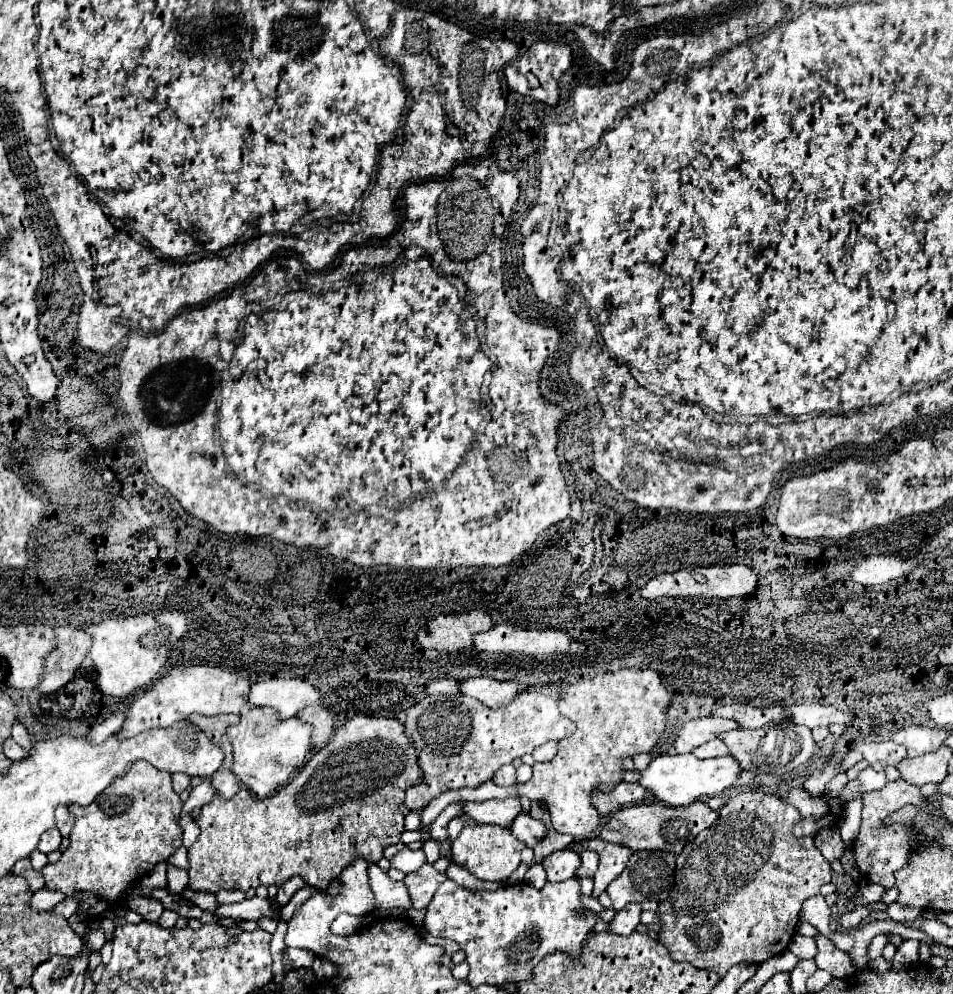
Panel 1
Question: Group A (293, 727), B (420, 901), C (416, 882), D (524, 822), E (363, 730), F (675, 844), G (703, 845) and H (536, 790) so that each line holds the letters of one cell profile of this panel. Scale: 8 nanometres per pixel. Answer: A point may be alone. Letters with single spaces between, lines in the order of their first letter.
A
B C
D
E
F
G
H

